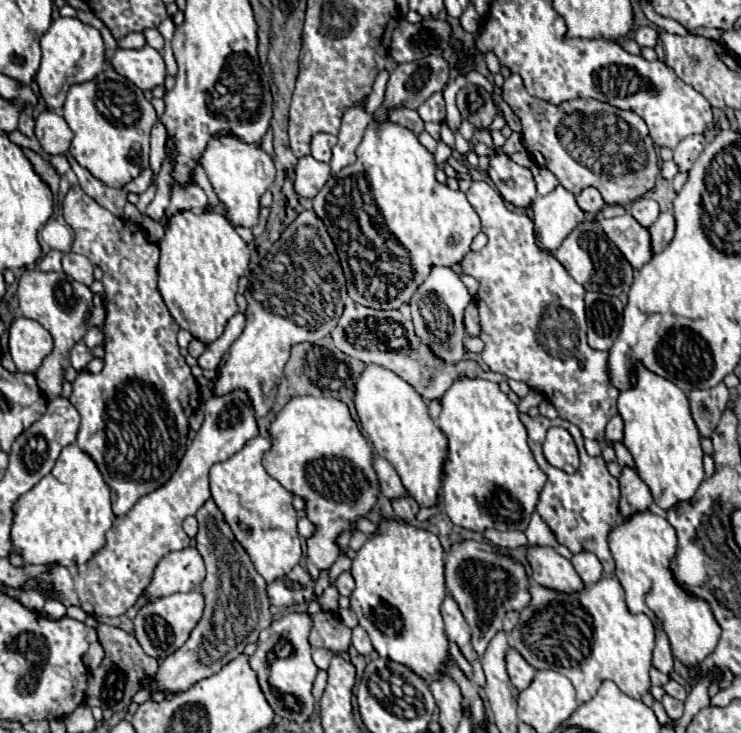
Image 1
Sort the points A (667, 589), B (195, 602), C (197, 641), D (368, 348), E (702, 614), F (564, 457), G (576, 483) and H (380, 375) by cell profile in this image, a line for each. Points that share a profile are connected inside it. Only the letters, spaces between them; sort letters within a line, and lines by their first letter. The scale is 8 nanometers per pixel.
A E
B
C
D
F
G
H

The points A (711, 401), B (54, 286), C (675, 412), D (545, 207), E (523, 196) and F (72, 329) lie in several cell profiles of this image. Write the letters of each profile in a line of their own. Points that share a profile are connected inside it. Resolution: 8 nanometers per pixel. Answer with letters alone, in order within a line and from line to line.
A
B F
C
D
E

